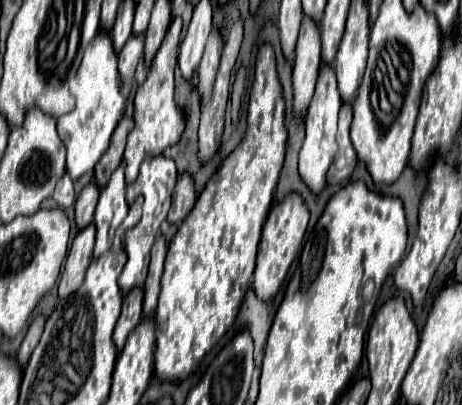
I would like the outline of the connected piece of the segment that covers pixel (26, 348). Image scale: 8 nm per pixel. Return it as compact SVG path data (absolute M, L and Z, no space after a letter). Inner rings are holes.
M37 315L35 321L31 323L31 327L29 327L25 339L23 339L23 343L21 343L19 353L17 353L17 361L19 361L21 367L27 365L27 361L29 361L29 357L31 357L33 349L37 347L39 339L41 339L41 333L43 333L43 327L45 327L45 317L43 317L43 315Z

